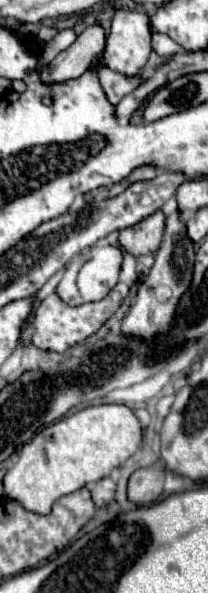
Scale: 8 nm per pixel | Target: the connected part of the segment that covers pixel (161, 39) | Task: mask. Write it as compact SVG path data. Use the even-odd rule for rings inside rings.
M153 34L153 50L161 56L161 58L169 58L173 54L187 54L179 44L175 44L169 36L165 34Z

